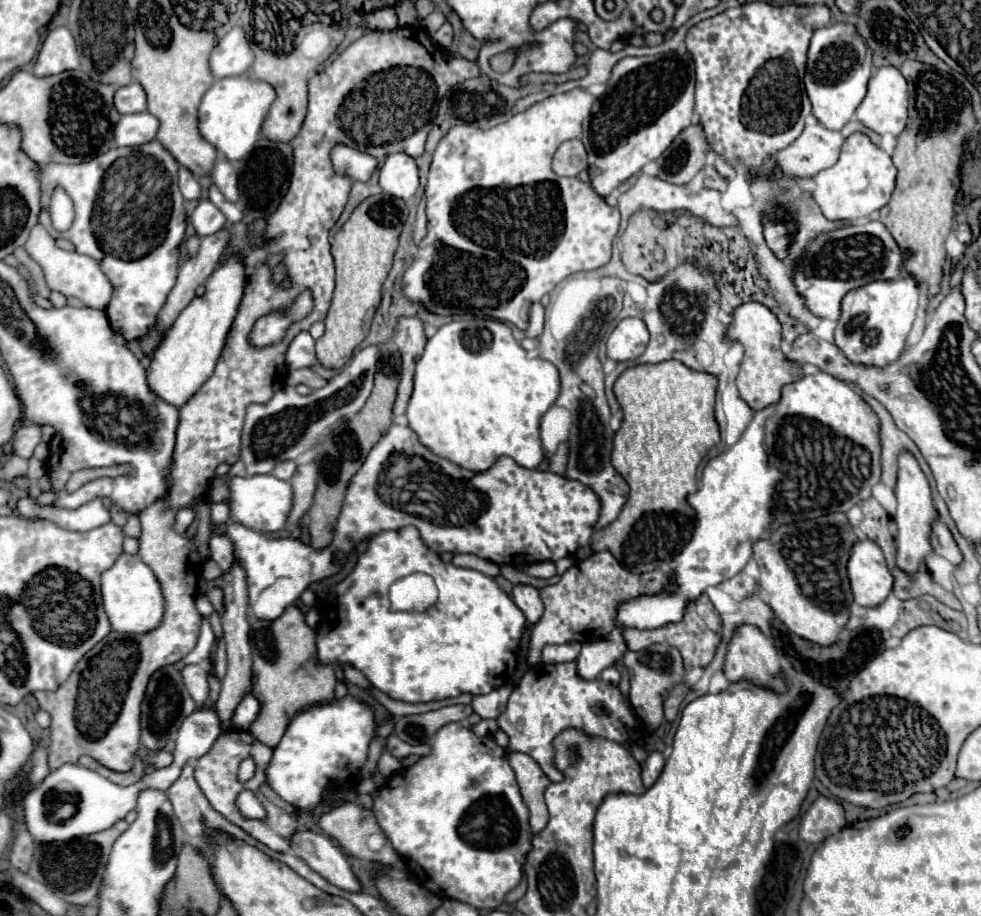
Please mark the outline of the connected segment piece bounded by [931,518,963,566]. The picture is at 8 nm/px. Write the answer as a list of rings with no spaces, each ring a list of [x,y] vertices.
[[[937,518],[933,522],[933,532],[931,532],[931,544],[933,544],[933,550],[935,554],[947,558],[953,566],[959,566],[963,562],[963,554],[959,550],[959,546],[955,544],[951,532],[947,530],[947,526]]]

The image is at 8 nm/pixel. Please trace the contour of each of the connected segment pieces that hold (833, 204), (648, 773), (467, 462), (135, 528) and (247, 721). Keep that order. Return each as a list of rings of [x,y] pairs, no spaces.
[[[851,134],[841,148],[837,164],[819,172],[815,180],[807,180],[807,184],[799,180],[799,186],[813,194],[827,220],[849,222],[855,218],[865,218],[889,202],[895,188],[895,174],[897,170],[891,158],[881,148],[873,146],[865,134]]]
[[[651,752],[643,764],[643,784],[647,788],[657,782],[657,778],[663,772],[663,766],[665,766],[665,758],[661,756],[661,752]]]
[[[479,318],[453,320],[429,338],[425,352],[417,362],[415,390],[407,406],[407,418],[409,426],[427,448],[461,468],[483,472],[489,470],[499,456],[511,456],[525,468],[537,468],[545,458],[539,436],[539,420],[557,400],[559,388],[559,370],[543,358],[529,358],[505,322]]]
[[[131,514],[127,518],[127,524],[123,526],[123,534],[129,536],[129,538],[139,538],[139,532],[141,532],[141,526],[139,526],[139,518],[135,514]]]
[[[248,694],[239,704],[233,716],[233,726],[237,730],[249,730],[259,714],[259,702],[253,694]]]

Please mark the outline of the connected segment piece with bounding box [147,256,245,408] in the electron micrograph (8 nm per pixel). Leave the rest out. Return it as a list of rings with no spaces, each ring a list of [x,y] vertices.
[[[231,256],[223,266],[219,266],[209,280],[205,282],[205,294],[195,298],[175,320],[167,338],[151,356],[147,368],[147,384],[153,394],[157,394],[167,404],[181,408],[211,376],[219,354],[223,350],[227,332],[237,314],[239,300],[243,296],[243,262],[237,256]]]

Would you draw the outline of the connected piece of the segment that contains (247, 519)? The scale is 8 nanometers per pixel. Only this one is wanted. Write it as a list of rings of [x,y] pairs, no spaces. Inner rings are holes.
[[[271,474],[235,478],[235,490],[231,490],[231,520],[245,524],[259,532],[277,532],[287,526],[287,518],[293,506],[291,484]]]

